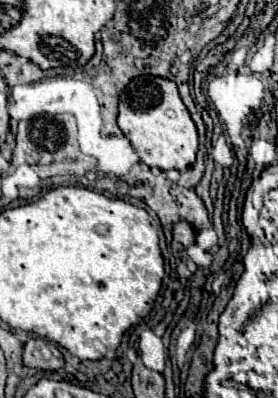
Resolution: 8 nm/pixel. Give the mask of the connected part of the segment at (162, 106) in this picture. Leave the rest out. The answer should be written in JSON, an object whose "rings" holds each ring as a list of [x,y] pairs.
{"rings":[[[151,75],[135,77],[121,93],[119,127],[125,137],[129,137],[131,145],[141,157],[141,163],[149,167],[159,167],[161,171],[183,171],[185,167],[195,163],[195,153],[199,145],[197,129],[173,81]]]}

